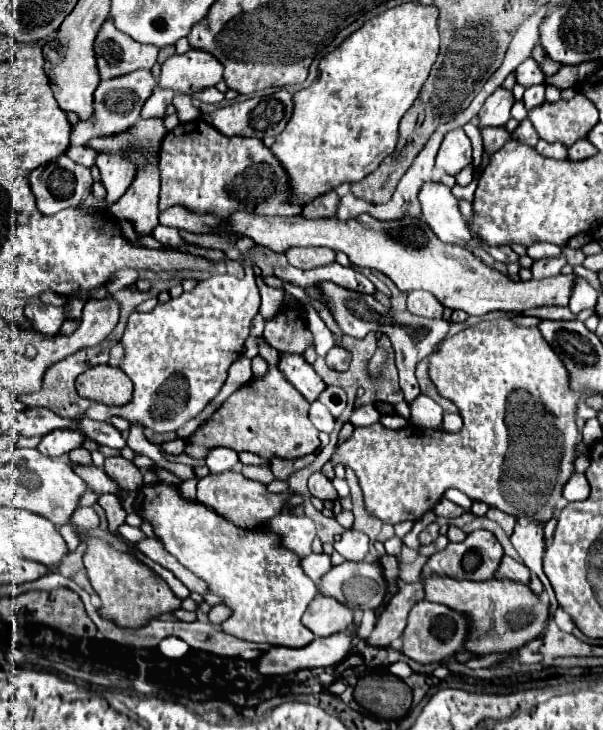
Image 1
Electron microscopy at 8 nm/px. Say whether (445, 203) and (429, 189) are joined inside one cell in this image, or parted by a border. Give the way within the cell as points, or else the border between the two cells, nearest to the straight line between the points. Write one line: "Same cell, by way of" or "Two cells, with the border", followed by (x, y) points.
Same cell, by way of (436, 197)

